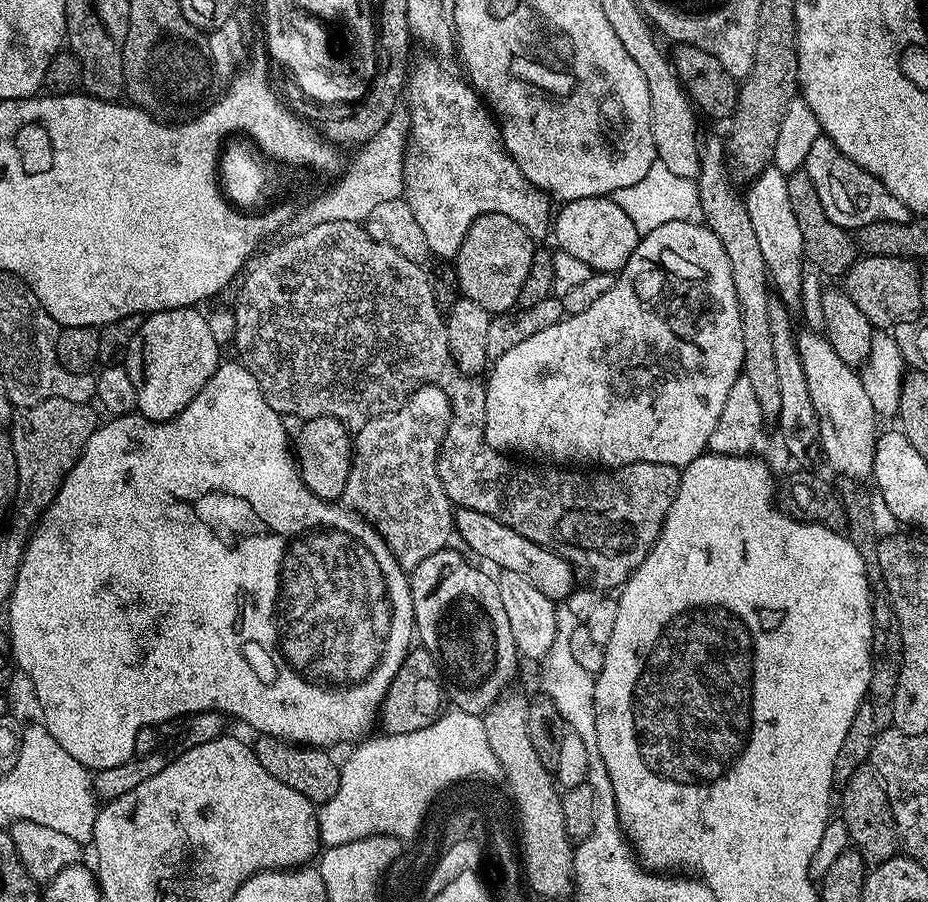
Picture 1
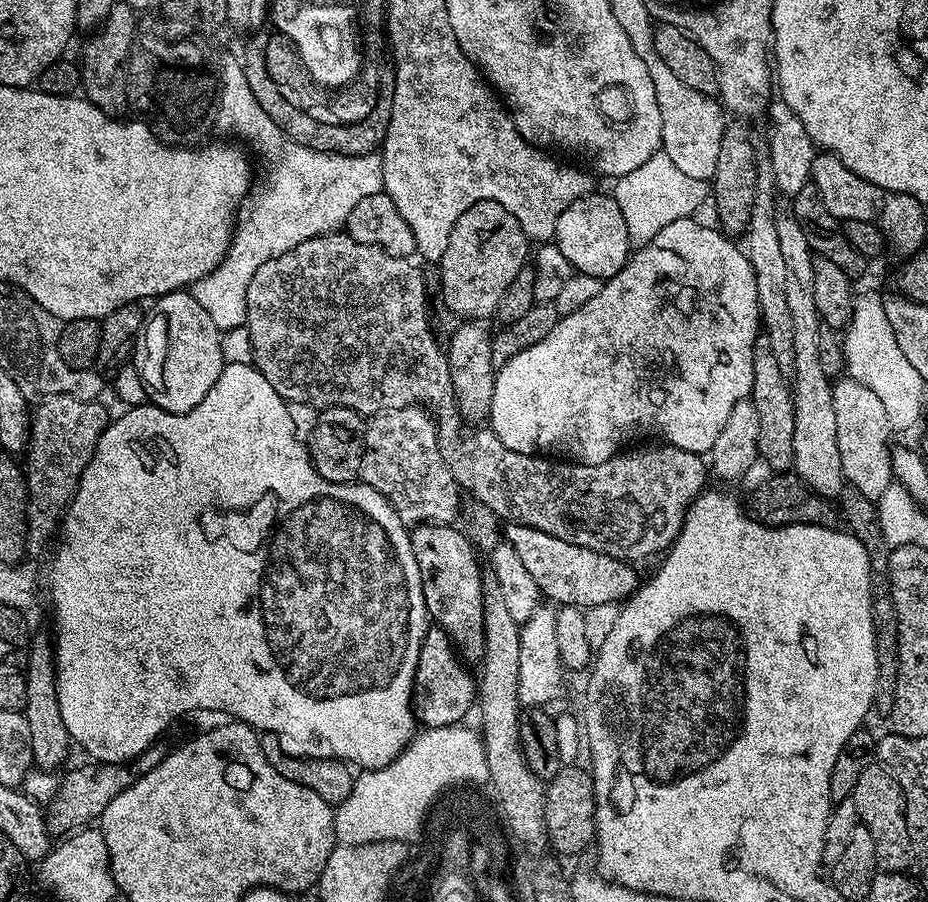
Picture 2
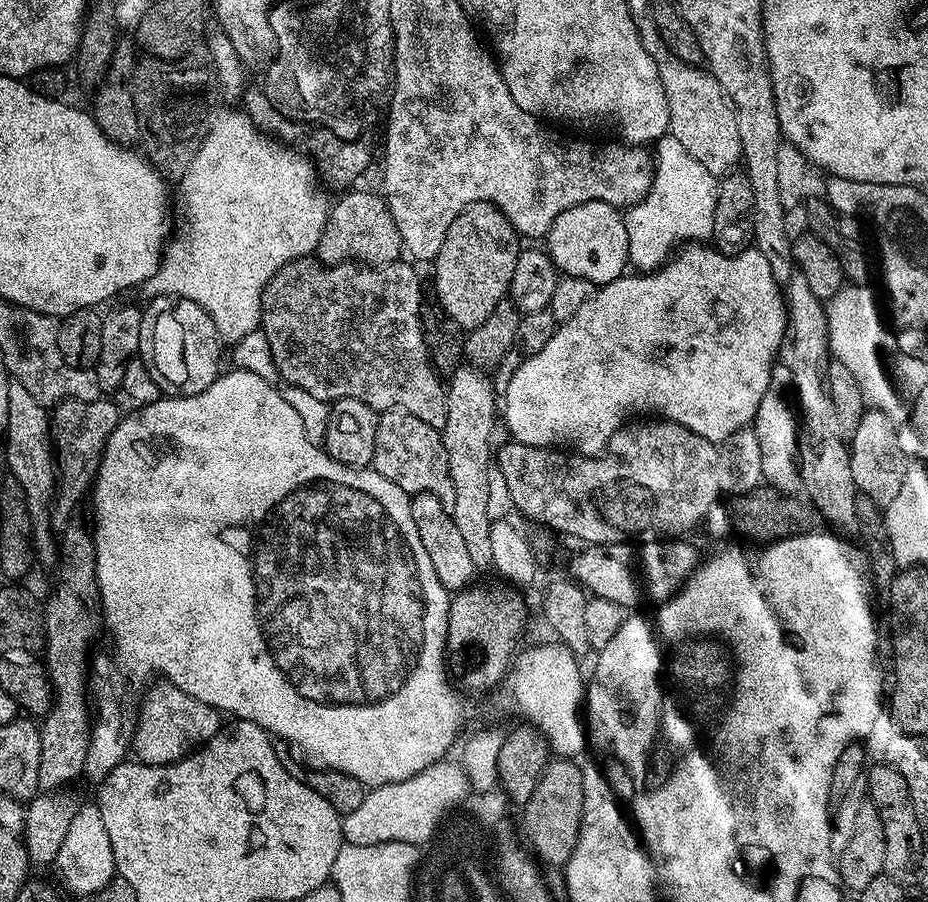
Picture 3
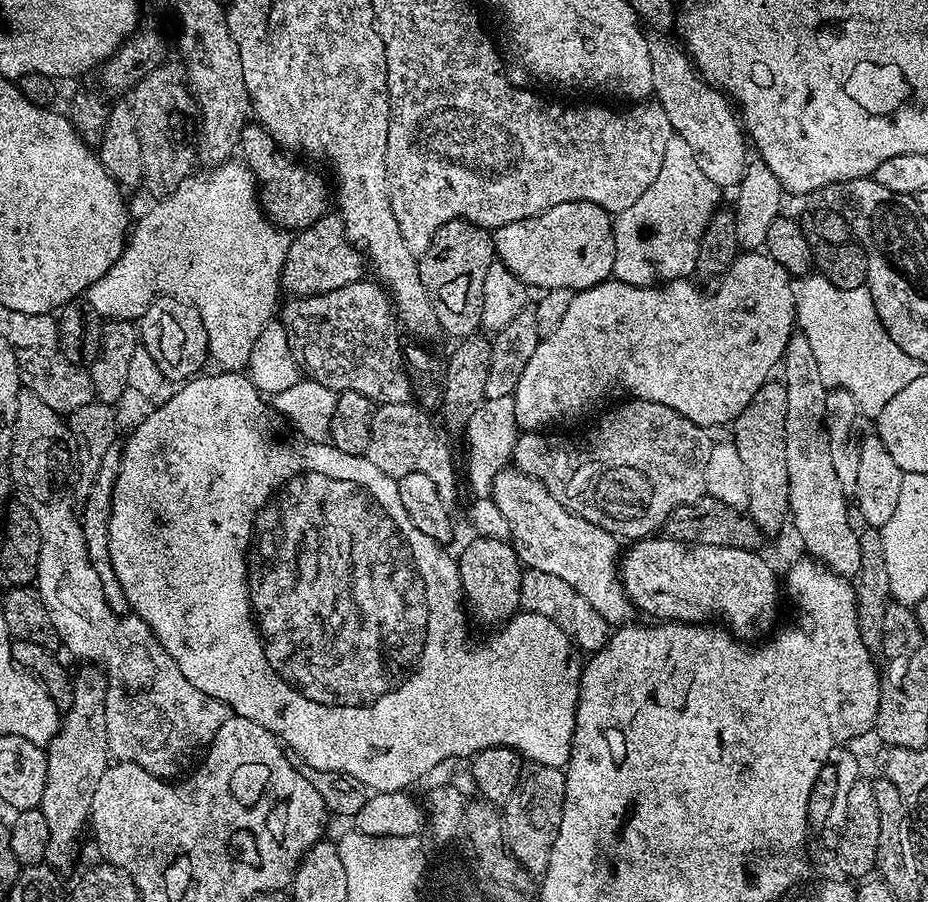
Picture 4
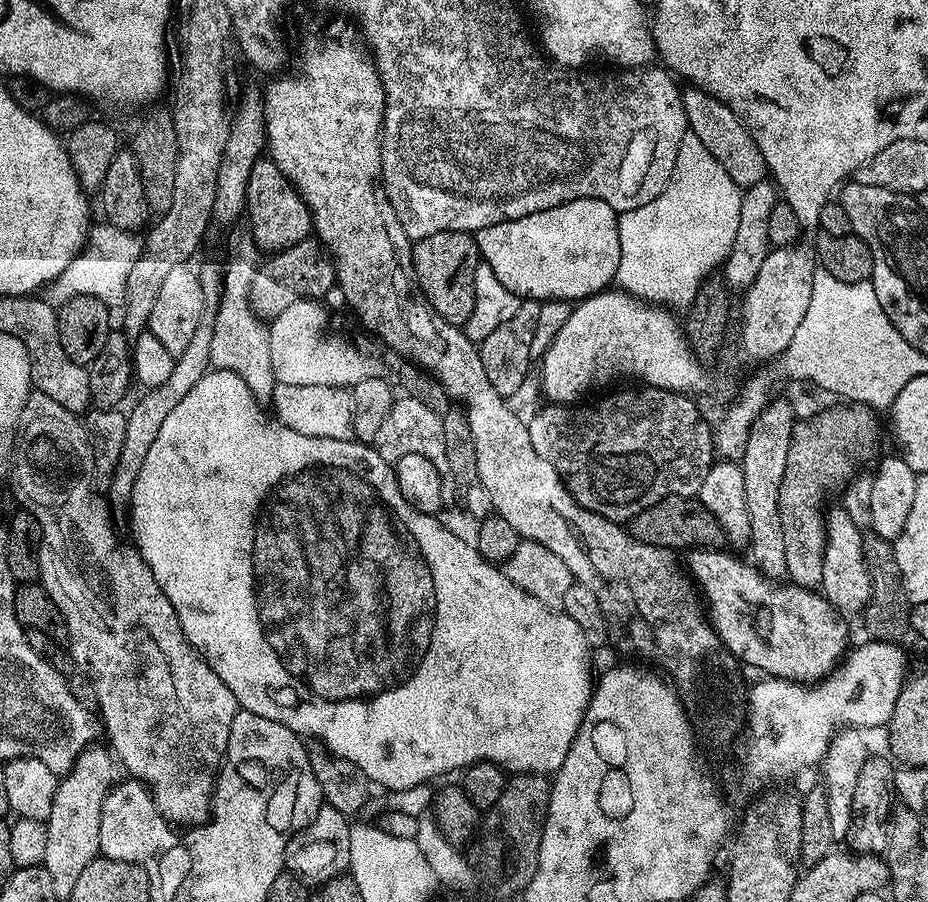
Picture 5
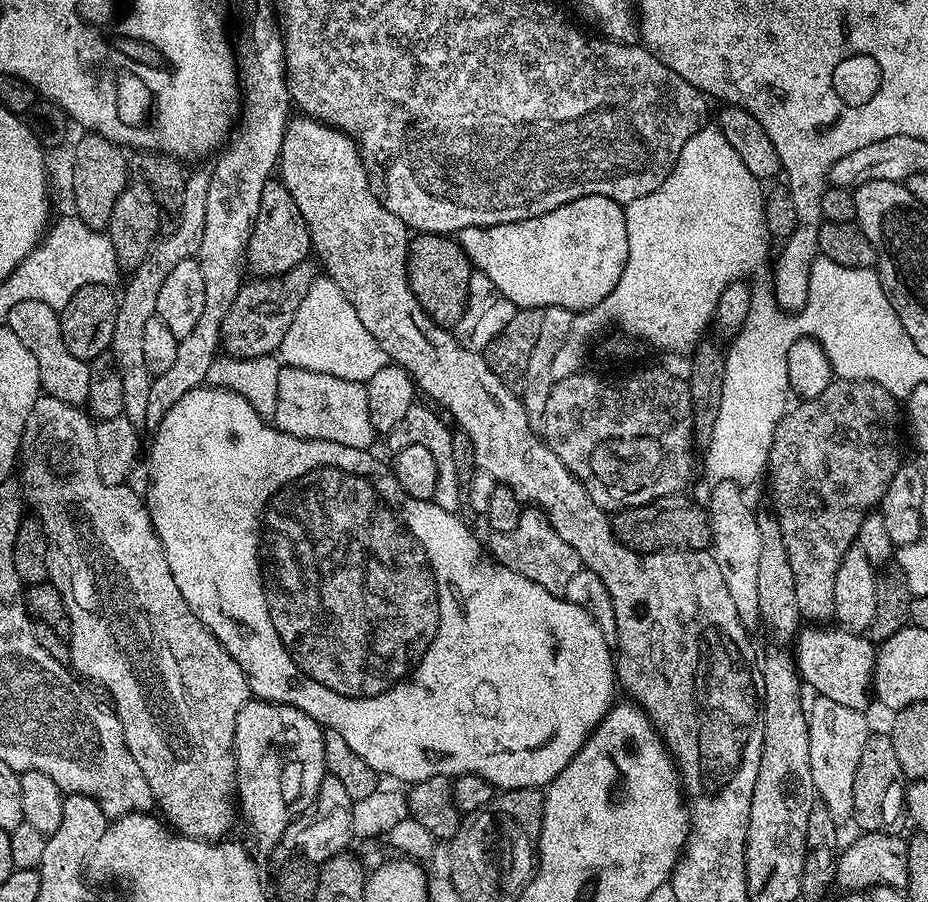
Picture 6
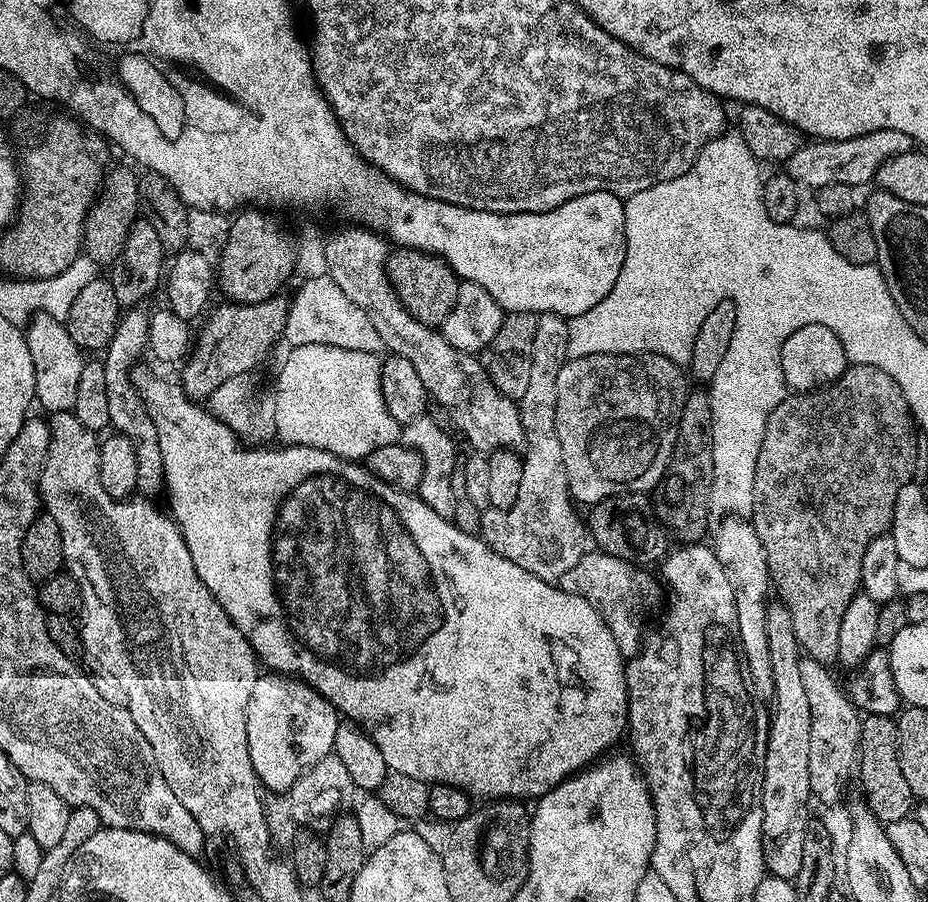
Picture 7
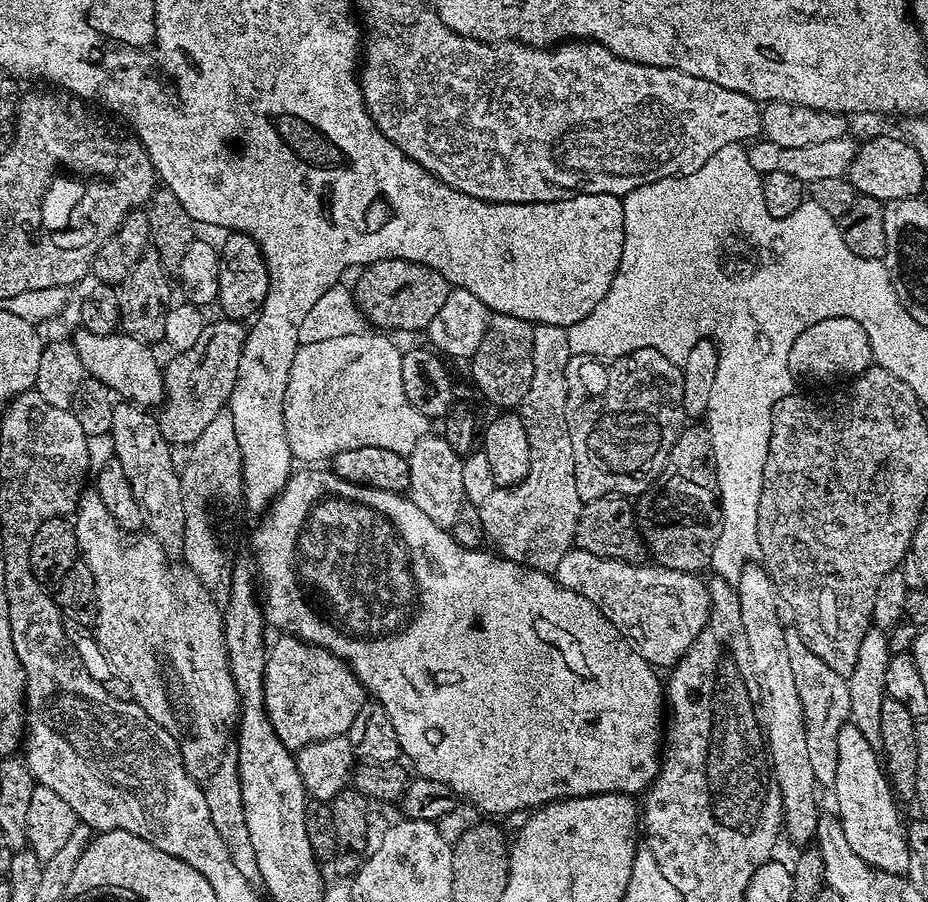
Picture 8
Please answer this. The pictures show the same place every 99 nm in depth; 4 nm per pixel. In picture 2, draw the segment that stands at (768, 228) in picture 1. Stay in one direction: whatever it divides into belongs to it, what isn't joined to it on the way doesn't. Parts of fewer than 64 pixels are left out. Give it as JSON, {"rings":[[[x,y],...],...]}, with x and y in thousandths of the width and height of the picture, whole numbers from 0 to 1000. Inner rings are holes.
{"rings":[[[852,237],[842,238],[837,243],[839,275],[843,277],[844,289],[847,290],[847,334],[855,353],[856,364],[856,401],[851,414],[851,429],[856,446],[856,508],[853,519],[871,540],[876,541],[884,550],[904,551],[905,544],[912,538],[907,508],[903,508],[903,471],[899,465],[899,441],[897,440],[898,422],[886,412],[881,399],[881,361],[885,357],[881,344],[877,339],[877,295],[875,275],[869,268],[869,259],[858,241]]]}

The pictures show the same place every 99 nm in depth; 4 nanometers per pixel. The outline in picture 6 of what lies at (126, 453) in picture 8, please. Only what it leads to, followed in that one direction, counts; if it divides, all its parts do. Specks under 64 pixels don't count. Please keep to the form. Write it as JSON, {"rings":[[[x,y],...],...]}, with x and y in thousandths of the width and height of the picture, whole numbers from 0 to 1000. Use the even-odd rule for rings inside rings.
{"rings":[[[208,190],[207,202],[203,204],[202,222],[196,233],[189,241],[190,254],[182,262],[173,261],[159,278],[159,285],[141,303],[138,316],[127,328],[127,348],[123,353],[123,375],[119,394],[131,419],[131,460],[148,472],[157,466],[157,448],[161,445],[165,416],[157,406],[157,391],[153,388],[153,374],[157,370],[157,357],[168,349],[170,325],[175,322],[175,313],[179,313],[179,304],[188,300],[188,295],[197,288],[206,288],[214,282],[218,269],[219,252],[222,247],[222,211],[225,192]]]}

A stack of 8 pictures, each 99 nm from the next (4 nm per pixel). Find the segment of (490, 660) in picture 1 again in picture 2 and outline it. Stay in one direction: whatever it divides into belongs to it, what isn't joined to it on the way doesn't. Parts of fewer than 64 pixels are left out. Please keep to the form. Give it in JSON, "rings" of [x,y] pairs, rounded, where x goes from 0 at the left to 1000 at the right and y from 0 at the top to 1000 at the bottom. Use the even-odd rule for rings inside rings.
{"rings":[[[486,581],[447,582],[442,590],[444,609],[446,619],[450,619],[462,684],[478,697],[501,728],[517,729],[522,726],[522,640],[513,622],[513,608],[494,586]]]}

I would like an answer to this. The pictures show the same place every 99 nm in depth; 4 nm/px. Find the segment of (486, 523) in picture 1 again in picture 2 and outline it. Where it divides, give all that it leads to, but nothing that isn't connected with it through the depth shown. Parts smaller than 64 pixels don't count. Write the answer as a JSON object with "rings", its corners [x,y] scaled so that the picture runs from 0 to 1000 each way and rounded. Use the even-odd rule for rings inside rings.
{"rings":[[[548,580],[542,586],[541,594],[554,608],[558,619],[563,619],[567,632],[571,632],[571,641],[575,641],[575,645],[582,651],[583,662],[591,664],[592,661],[596,671],[619,672],[626,676],[650,670],[667,671],[692,646],[678,622],[655,616],[651,612],[641,612],[631,605],[608,601],[574,583]]]}

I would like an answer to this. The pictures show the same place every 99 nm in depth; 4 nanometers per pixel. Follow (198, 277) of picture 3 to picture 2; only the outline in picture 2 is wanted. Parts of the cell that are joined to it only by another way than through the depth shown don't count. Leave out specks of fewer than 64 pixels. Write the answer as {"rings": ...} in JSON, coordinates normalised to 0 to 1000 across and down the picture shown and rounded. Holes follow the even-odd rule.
{"rings":[[[246,75],[241,80],[241,114],[237,114],[237,137],[241,142],[250,142],[255,156],[267,155],[273,170],[284,176],[282,190],[289,193],[289,204],[284,204],[284,213],[276,217],[276,226],[262,232],[261,238],[252,249],[250,267],[246,280],[239,286],[237,294],[218,309],[209,312],[205,317],[207,329],[226,348],[231,361],[238,366],[245,364],[262,365],[266,354],[265,322],[269,317],[269,308],[278,304],[278,295],[308,282],[308,277],[317,277],[325,268],[334,264],[343,264],[352,257],[370,254],[375,247],[377,233],[390,224],[390,220],[399,220],[399,215],[407,215],[414,207],[412,197],[412,180],[408,167],[389,173],[370,173],[363,169],[344,169],[311,155],[302,145],[300,135],[278,118],[274,104],[269,100],[269,91],[265,91],[265,82],[259,75]]]}

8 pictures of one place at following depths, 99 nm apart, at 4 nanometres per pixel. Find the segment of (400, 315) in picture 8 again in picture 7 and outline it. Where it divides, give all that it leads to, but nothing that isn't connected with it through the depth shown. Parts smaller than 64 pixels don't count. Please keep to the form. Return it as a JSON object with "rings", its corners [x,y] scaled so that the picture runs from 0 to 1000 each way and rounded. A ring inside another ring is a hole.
{"rings":[[[433,274],[418,280],[418,312],[443,350],[450,357],[467,361],[477,360],[481,348],[489,344],[494,317],[498,314],[491,300],[475,284],[449,275]]]}

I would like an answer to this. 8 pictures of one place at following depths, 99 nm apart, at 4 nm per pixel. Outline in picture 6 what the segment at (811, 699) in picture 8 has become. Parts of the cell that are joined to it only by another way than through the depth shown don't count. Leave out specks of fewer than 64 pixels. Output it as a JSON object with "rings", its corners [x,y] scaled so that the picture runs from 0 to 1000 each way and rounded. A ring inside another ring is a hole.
{"rings":[[[879,772],[876,780],[870,786],[871,817],[873,818],[873,858],[877,863],[879,881],[890,891],[894,902],[902,911],[919,908],[920,894],[920,858],[923,857],[925,845],[928,844],[929,831],[938,815],[934,793],[925,787],[916,787],[916,783],[906,783],[904,778],[894,778],[894,774]]]}

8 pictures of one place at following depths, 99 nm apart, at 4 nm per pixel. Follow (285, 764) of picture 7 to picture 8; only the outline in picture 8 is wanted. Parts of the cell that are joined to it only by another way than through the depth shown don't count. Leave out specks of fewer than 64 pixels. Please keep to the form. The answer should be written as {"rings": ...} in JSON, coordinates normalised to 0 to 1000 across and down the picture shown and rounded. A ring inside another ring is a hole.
{"rings":[[[314,703],[298,706],[288,720],[289,734],[284,739],[284,786],[298,818],[311,831],[320,831],[334,824],[374,814],[377,800],[386,796],[386,787],[394,779],[388,753],[358,723],[341,714],[331,714]]]}

